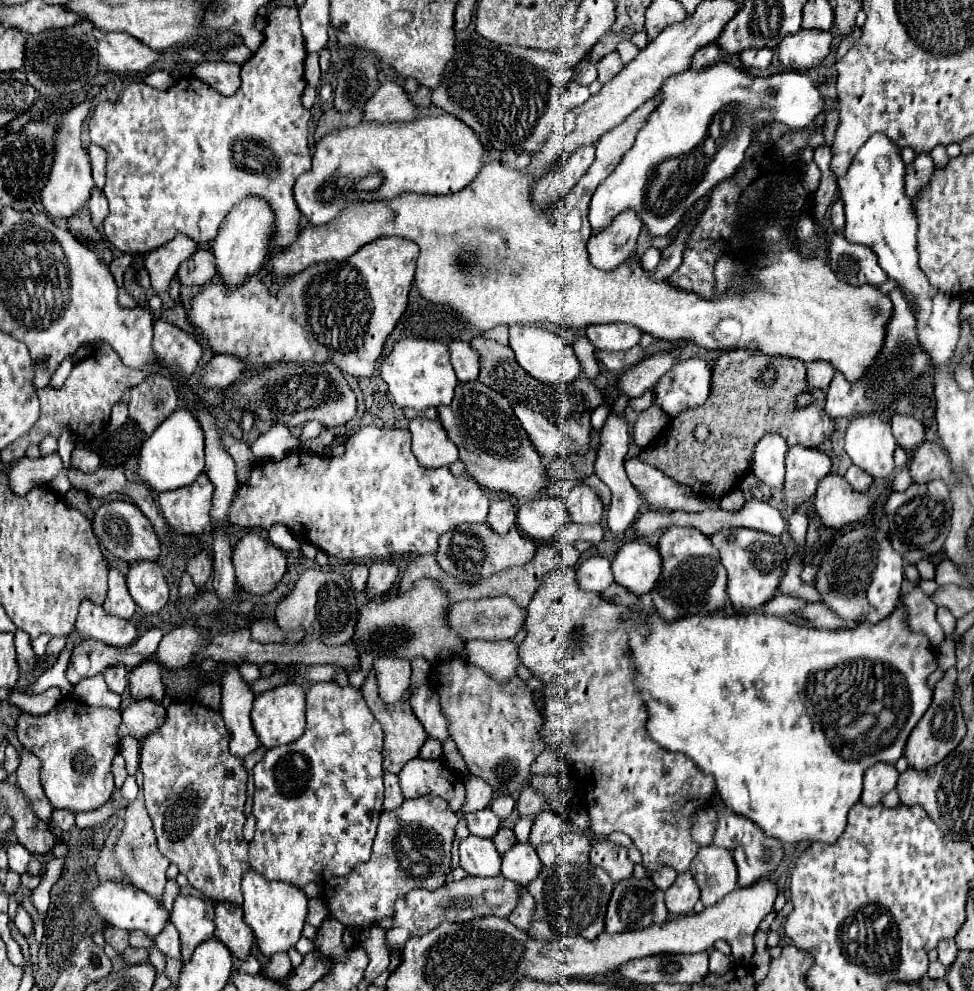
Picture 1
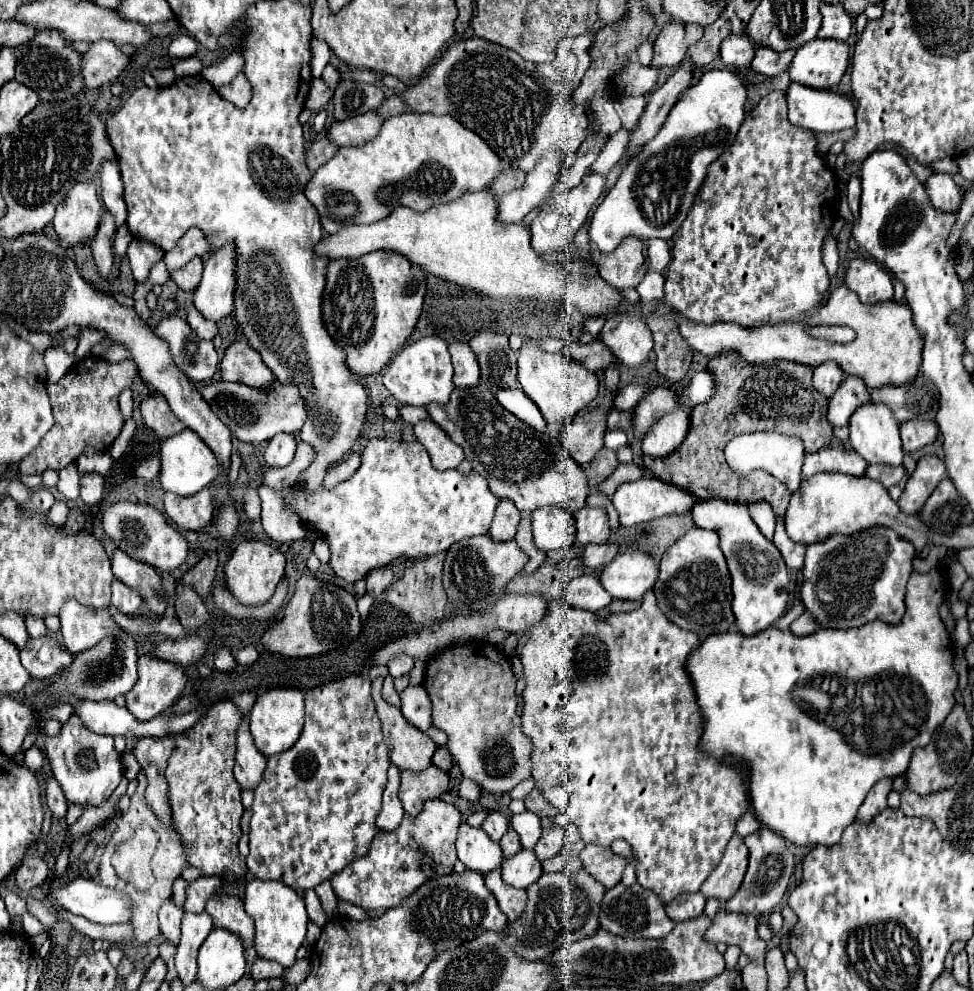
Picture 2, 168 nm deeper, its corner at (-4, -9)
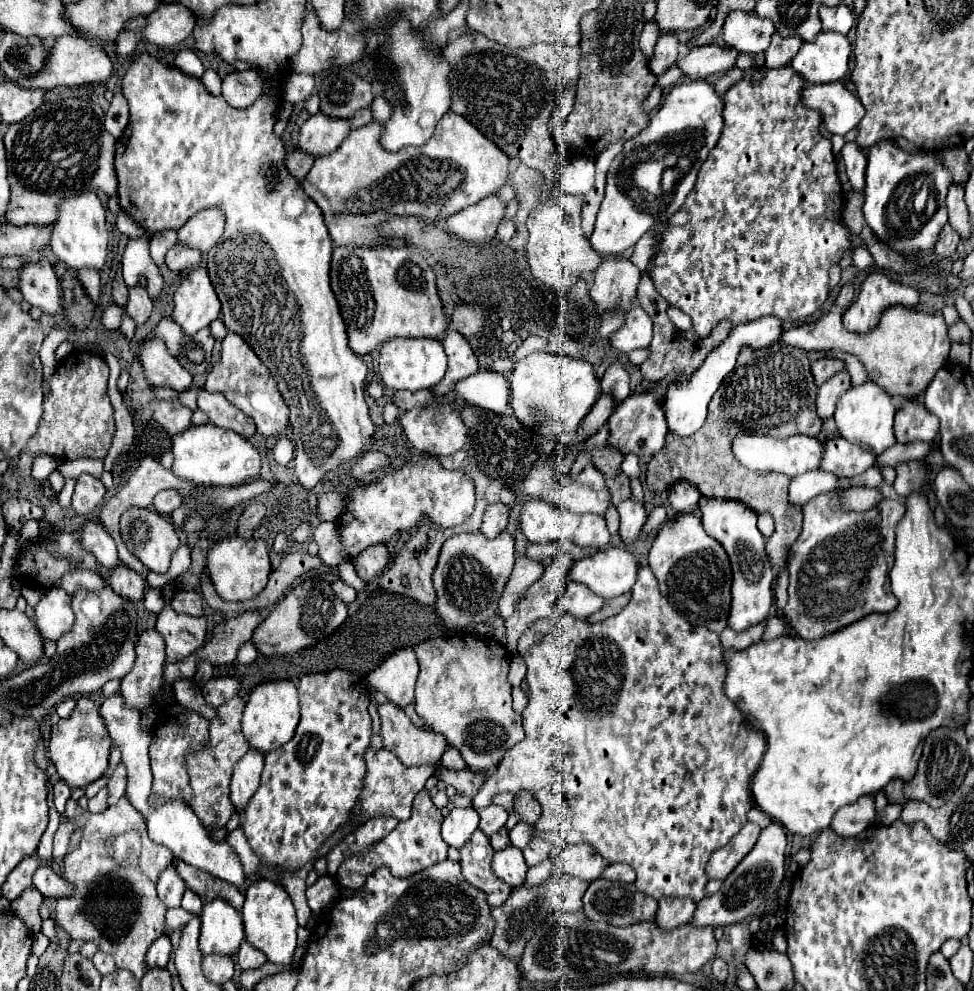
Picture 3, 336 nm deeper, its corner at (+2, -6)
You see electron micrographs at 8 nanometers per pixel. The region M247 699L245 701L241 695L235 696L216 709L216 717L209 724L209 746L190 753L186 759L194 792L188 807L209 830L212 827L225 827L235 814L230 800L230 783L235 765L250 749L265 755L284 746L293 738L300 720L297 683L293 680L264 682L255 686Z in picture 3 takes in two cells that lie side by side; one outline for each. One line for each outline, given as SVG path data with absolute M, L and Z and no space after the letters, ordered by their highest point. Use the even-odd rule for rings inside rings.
M289 679L264 682L250 691L245 701L241 730L250 743L251 749L262 754L281 748L293 738L300 720L297 683Z
M239 695L232 700L227 700L216 709L216 717L209 724L209 746L190 753L186 759L191 788L194 792L188 807L209 830L212 827L225 827L230 817L235 814L234 805L230 800L231 777L235 765L251 749L250 743L241 730L244 708L245 700Z

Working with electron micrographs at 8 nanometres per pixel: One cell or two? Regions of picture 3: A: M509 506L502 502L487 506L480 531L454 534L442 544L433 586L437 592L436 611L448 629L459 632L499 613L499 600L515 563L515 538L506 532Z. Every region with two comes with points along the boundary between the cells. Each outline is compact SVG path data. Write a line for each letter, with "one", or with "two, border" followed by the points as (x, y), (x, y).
A: two, border (480, 531), (488, 538), (492, 538), (505, 531)

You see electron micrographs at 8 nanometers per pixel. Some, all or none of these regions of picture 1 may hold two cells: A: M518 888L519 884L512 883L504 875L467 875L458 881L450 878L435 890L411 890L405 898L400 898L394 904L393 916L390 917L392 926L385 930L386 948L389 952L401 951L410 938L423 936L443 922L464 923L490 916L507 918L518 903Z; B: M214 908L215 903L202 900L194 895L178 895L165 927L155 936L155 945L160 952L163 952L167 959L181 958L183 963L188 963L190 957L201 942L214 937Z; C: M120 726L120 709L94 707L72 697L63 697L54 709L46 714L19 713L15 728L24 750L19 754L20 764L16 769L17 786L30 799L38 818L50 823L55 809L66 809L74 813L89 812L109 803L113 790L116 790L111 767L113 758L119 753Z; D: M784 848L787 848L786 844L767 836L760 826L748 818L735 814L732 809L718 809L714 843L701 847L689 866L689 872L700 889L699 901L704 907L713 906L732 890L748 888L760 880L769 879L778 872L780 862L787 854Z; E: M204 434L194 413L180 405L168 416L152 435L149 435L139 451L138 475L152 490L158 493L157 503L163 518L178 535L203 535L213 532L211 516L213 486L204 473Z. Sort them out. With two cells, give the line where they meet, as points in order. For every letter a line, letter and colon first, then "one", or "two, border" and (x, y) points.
A: one
B: two, border (169, 920), (175, 925), (178, 932), (179, 954), (181, 957)
C: two, border (24, 749), (31, 751), (40, 761), (41, 787), (54, 809)
D: two, border (712, 843), (723, 846), (731, 852), (736, 866), (738, 887)
E: two, border (203, 473), (189, 485), (183, 485), (176, 489), (167, 489), (158, 493)

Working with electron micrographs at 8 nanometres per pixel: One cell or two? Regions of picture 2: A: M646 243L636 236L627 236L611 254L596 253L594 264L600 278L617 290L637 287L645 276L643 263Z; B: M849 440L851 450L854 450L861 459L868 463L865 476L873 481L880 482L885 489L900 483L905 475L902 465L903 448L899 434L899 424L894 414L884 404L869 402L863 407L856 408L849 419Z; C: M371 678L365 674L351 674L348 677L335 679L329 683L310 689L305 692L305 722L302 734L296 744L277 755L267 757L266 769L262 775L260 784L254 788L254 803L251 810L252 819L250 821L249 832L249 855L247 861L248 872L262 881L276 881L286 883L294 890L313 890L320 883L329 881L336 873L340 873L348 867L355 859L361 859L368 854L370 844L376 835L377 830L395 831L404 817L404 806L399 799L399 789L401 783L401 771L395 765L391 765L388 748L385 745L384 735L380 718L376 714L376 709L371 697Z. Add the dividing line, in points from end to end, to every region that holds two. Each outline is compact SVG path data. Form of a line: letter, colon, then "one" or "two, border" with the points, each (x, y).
A: one
B: two, border (901, 464), (870, 464), (868, 466)
C: two, border (390, 764), (386, 771), (386, 784), (381, 797), (379, 813), (375, 818), (377, 829)

